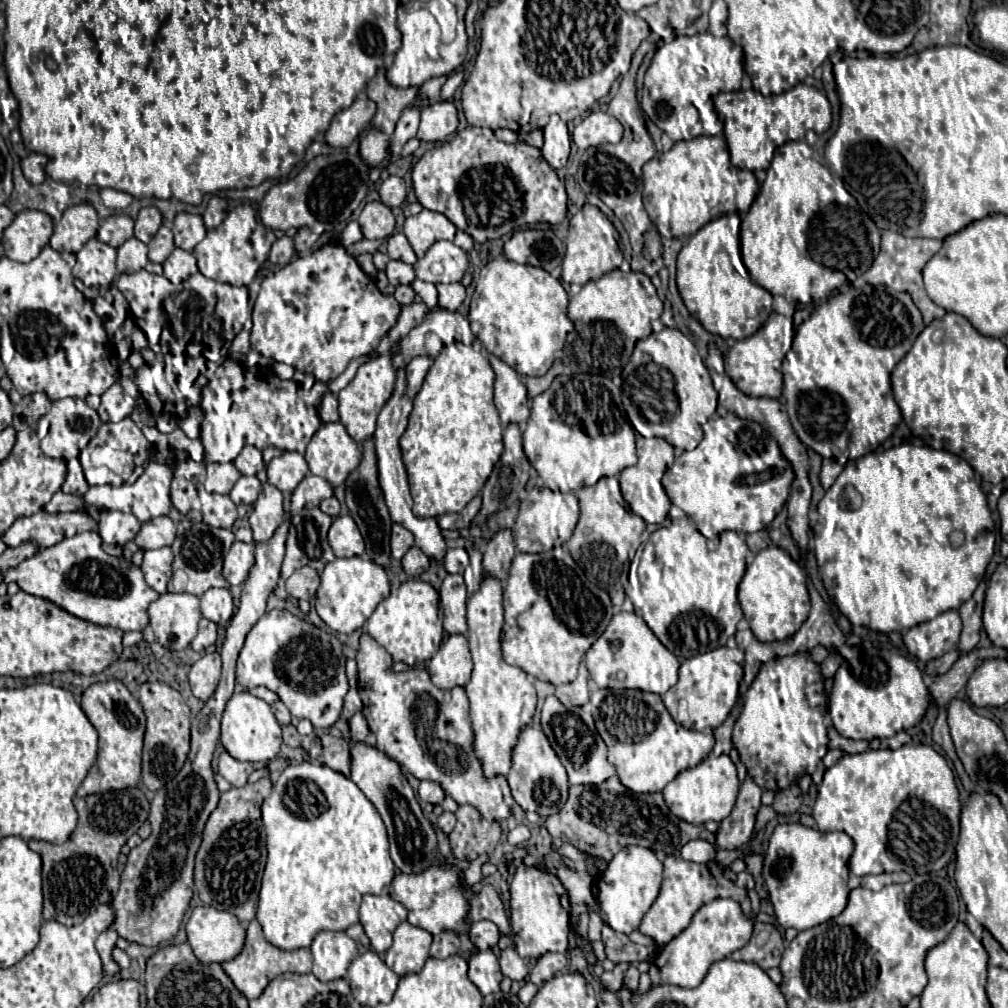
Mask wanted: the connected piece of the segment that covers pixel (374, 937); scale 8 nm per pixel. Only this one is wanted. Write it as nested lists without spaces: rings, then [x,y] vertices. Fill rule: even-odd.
[[[388,893],[362,897],[360,923],[376,953],[384,953],[390,949],[392,933],[404,919],[406,919],[404,905],[394,901]]]

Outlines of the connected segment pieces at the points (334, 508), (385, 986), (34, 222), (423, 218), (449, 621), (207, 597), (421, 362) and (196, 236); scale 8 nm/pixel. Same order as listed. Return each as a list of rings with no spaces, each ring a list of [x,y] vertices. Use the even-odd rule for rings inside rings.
[[[330,497],[330,499],[324,499],[324,501],[320,503],[320,509],[322,509],[326,515],[330,515],[330,517],[338,517],[338,513],[340,513],[340,503],[338,503],[336,497]]]
[[[366,951],[364,955],[356,957],[348,967],[352,995],[360,1005],[366,1007],[376,1007],[378,1003],[392,1001],[398,979],[400,977],[388,969],[374,951]]]
[[[20,211],[2,235],[6,257],[18,263],[32,261],[48,245],[52,231],[52,219],[44,211]]]
[[[422,209],[418,215],[414,217],[406,217],[404,221],[404,235],[408,237],[416,257],[424,257],[424,253],[430,249],[432,243],[440,241],[440,239],[454,239],[456,227],[442,215],[436,211],[428,211]]]
[[[448,575],[440,587],[444,607],[444,631],[448,635],[464,635],[466,625],[466,585],[462,575]]]
[[[208,589],[200,597],[200,611],[202,611],[202,617],[218,625],[228,625],[232,611],[234,611],[230,591],[228,589]]]
[[[414,357],[406,365],[406,375],[408,375],[406,377],[406,381],[408,381],[406,393],[408,393],[408,397],[414,397],[418,393],[418,389],[422,387],[422,381],[424,381],[428,369],[430,369],[430,365],[432,365],[430,357]]]
[[[178,213],[174,219],[174,245],[184,249],[184,251],[192,251],[204,237],[206,237],[206,227],[200,215],[192,215],[192,213]]]

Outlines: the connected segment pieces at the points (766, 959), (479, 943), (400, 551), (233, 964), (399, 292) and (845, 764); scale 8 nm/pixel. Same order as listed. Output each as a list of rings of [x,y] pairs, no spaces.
[[[754,923],[754,933],[750,941],[734,951],[730,957],[734,961],[750,961],[756,963],[760,969],[772,969],[780,965],[780,957],[784,953],[784,939],[778,929],[770,923]]]
[[[476,921],[470,927],[470,941],[476,949],[488,949],[494,947],[500,939],[500,931],[492,921]]]
[[[392,525],[392,559],[400,561],[404,553],[414,545],[414,535],[402,525]]]
[[[254,919],[248,923],[246,927],[246,945],[242,949],[242,953],[238,957],[234,957],[232,961],[226,961],[222,963],[224,971],[228,973],[228,977],[234,981],[234,985],[238,987],[240,993],[244,993],[248,999],[256,999],[262,995],[262,991],[266,989],[266,985],[282,975],[282,973],[308,973],[312,969],[312,953],[310,949],[296,949],[296,951],[282,951],[274,945],[270,945],[266,939],[264,939],[264,933],[262,933],[262,927],[260,923]]]
[[[398,285],[396,287],[396,293],[394,293],[394,297],[396,297],[396,301],[400,303],[400,305],[410,305],[412,301],[414,301],[414,291],[412,291],[412,287],[410,285]]]
[[[902,745],[902,747],[896,749],[896,751],[892,751],[892,749],[876,749],[876,751],[864,751],[864,753],[858,753],[858,755],[844,755],[834,767],[830,767],[830,769],[824,771],[824,779],[822,779],[822,785],[820,785],[820,789],[818,789],[818,797],[816,797],[816,803],[814,803],[812,817],[816,819],[816,825],[818,825],[820,831],[844,831],[844,833],[848,833],[848,835],[854,839],[854,845],[856,845],[856,847],[854,847],[854,853],[852,853],[848,865],[850,865],[850,871],[852,871],[854,875],[860,875],[860,877],[862,877],[862,875],[874,873],[874,867],[876,867],[876,861],[878,861],[880,853],[886,851],[888,825],[890,825],[890,821],[892,821],[892,815],[894,815],[894,811],[896,811],[904,801],[906,801],[908,805],[918,805],[918,819],[916,819],[916,821],[918,821],[918,827],[922,829],[922,857],[926,859],[926,867],[928,867],[930,871],[940,871],[940,869],[946,867],[946,865],[952,861],[952,857],[954,857],[954,847],[956,847],[958,829],[960,829],[960,801],[958,801],[958,789],[956,789],[956,783],[954,783],[954,773],[952,773],[952,769],[948,767],[946,759],[944,759],[938,751],[934,751],[930,745]]]

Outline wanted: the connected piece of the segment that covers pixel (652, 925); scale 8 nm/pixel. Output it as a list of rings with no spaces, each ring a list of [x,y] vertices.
[[[670,855],[664,859],[664,881],[660,887],[660,895],[652,903],[650,911],[644,915],[644,919],[640,923],[640,931],[644,935],[652,937],[662,947],[690,925],[694,913],[704,903],[710,903],[716,897],[732,897],[742,903],[746,899],[746,891],[738,889],[734,885],[734,881],[728,881],[724,877],[722,867],[716,861],[708,861],[708,865],[700,865],[700,863],[684,861],[682,857]]]

